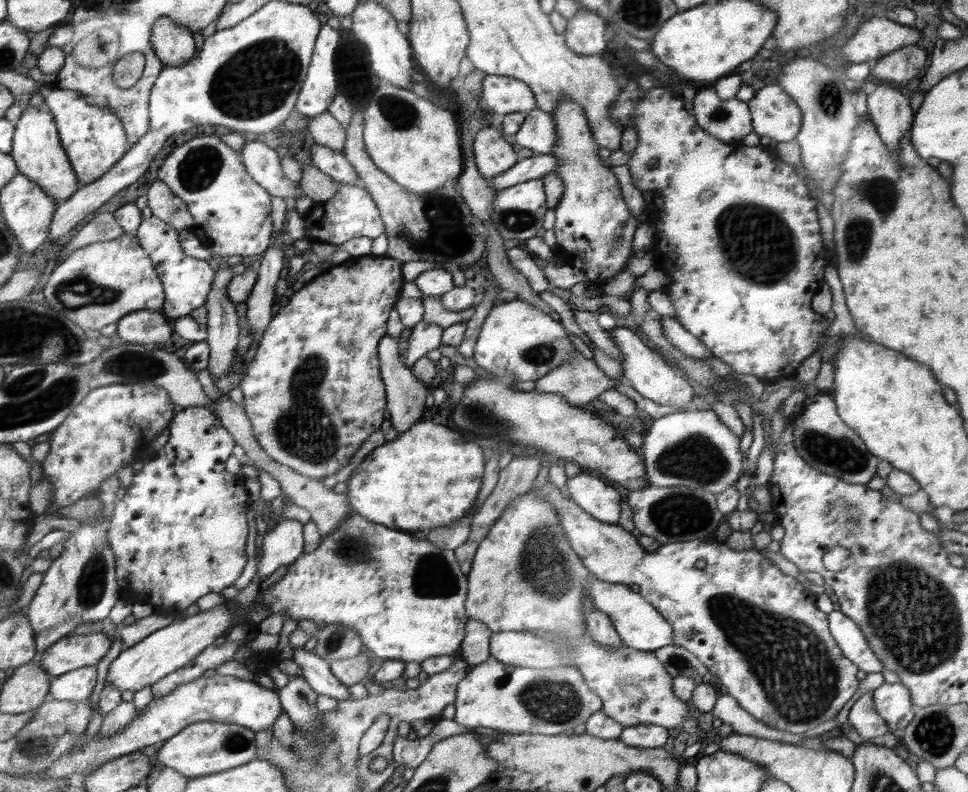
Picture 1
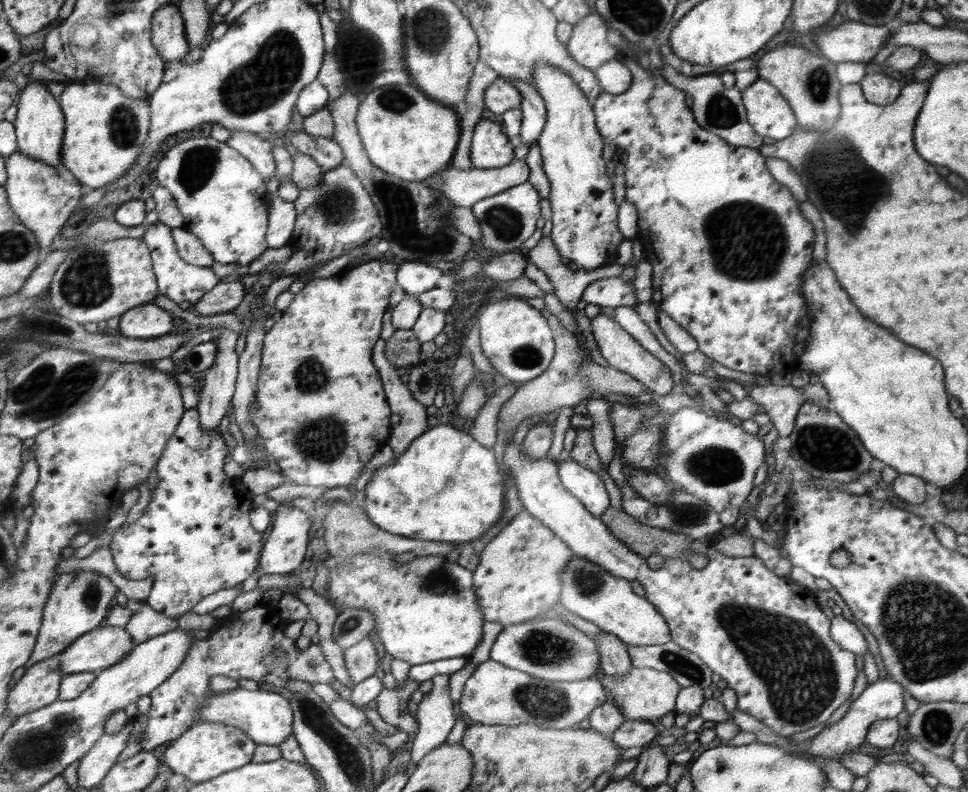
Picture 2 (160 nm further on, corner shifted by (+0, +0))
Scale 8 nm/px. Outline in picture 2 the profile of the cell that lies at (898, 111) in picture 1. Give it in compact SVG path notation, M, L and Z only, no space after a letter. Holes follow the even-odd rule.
M883 73L867 74L859 83L865 99L883 107L894 103L902 90L899 80Z

